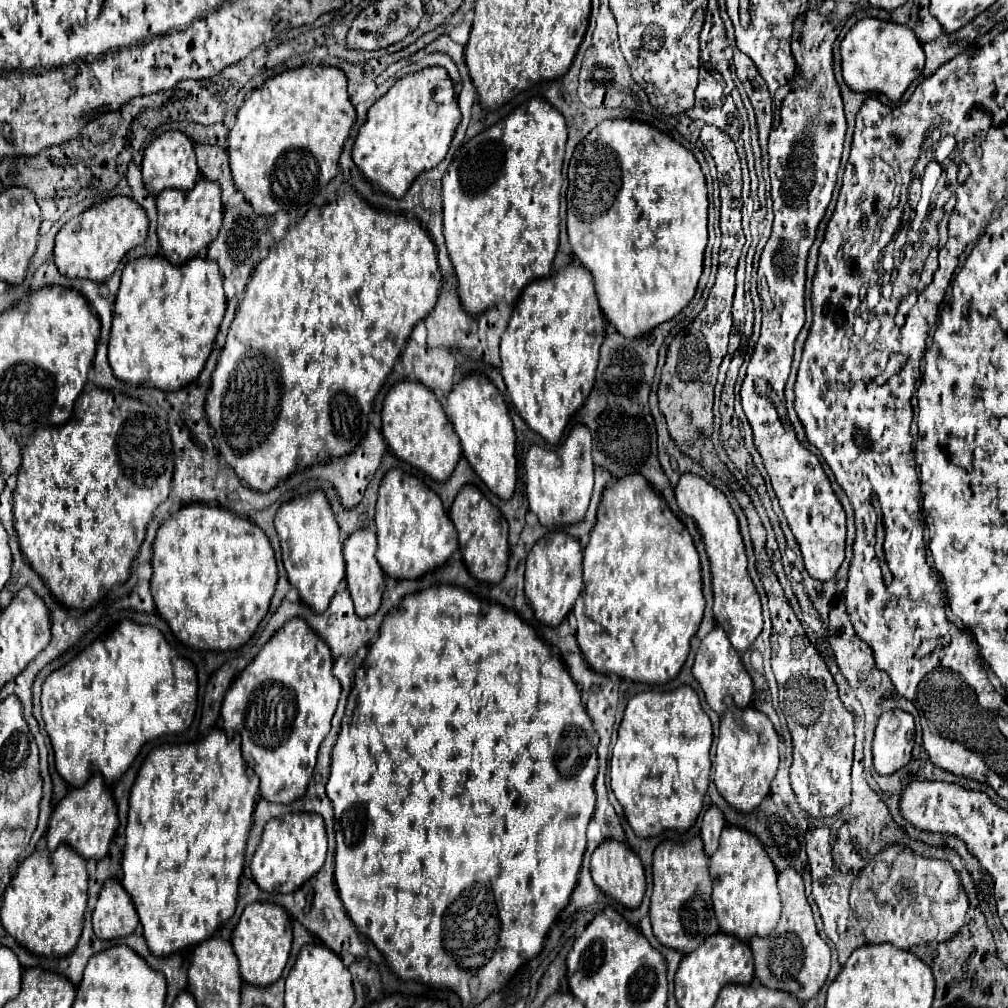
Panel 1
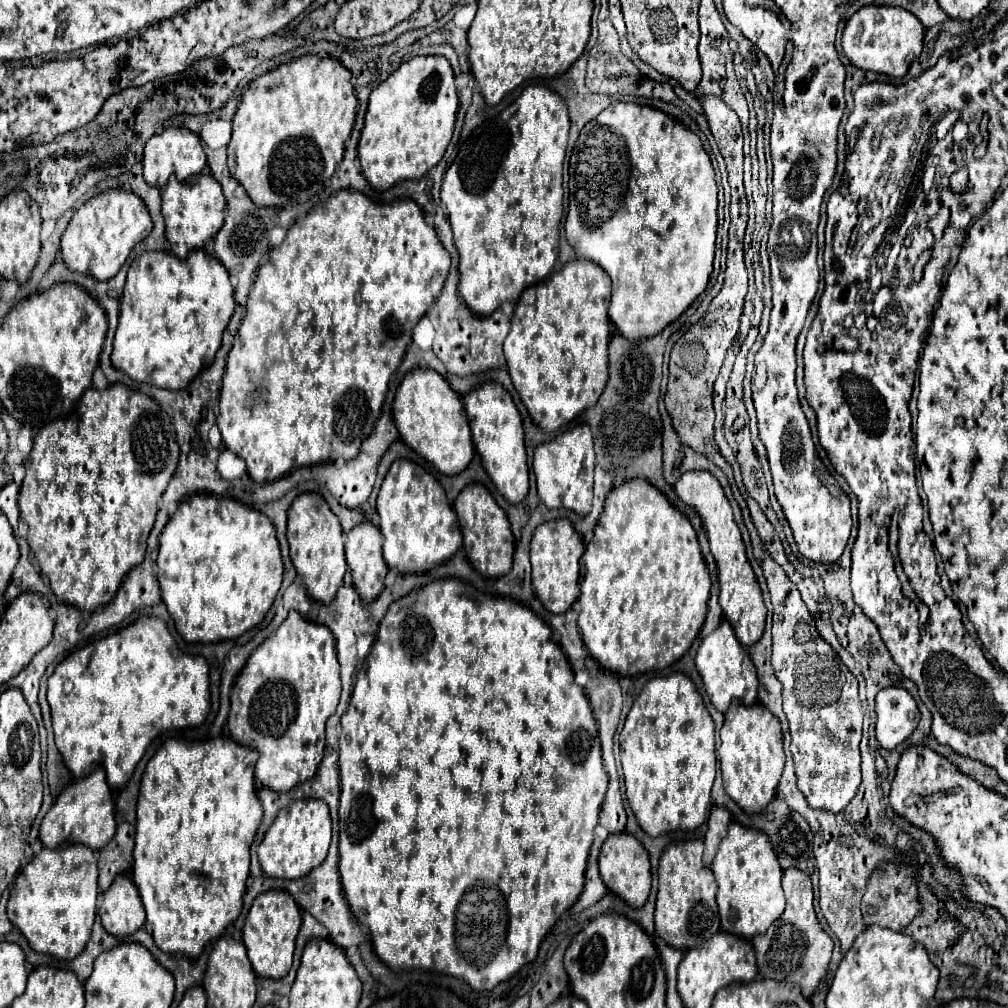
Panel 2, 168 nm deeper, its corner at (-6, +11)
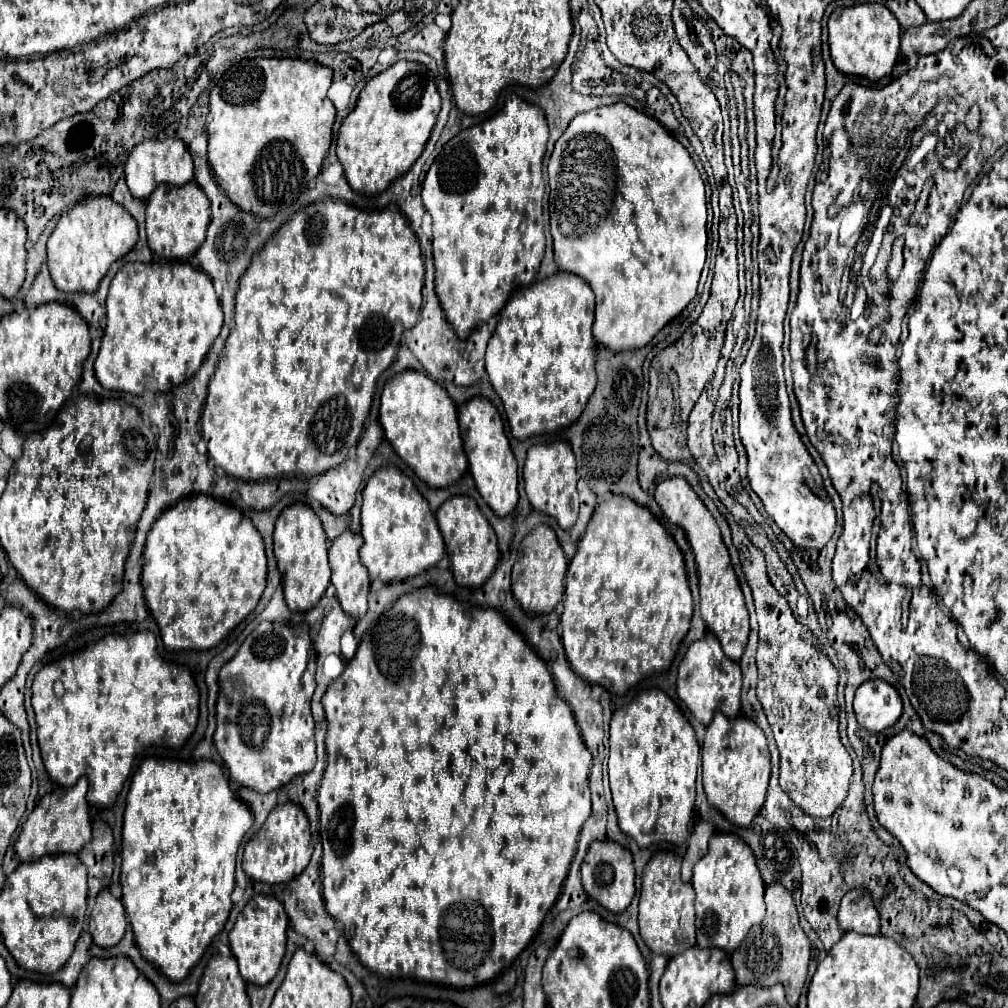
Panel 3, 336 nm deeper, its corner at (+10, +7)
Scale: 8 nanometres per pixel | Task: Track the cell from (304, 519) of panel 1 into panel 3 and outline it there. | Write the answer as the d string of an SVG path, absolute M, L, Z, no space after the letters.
M308 504L286 506L274 526L274 556L284 582L284 596L290 610L306 612L316 606L330 582L328 566L328 540L322 530L322 522Z

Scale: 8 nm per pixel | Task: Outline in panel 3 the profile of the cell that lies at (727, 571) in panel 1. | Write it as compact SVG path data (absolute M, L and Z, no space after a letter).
M680 476L662 480L656 486L654 498L660 504L664 516L670 522L676 522L678 526L684 528L686 538L692 546L692 552L694 552L696 564L698 564L698 578L700 578L700 610L702 610L702 618L704 618L708 630L718 636L722 650L728 658L740 660L740 656L746 648L746 642L748 642L748 632L750 632L748 612L746 612L746 604L744 604L744 594L738 586L738 578L730 564L728 548L722 542L722 534L720 534L720 528L718 528L714 516L708 512L708 508L696 496L696 492L692 492L692 488L688 488L688 482L680 480Z

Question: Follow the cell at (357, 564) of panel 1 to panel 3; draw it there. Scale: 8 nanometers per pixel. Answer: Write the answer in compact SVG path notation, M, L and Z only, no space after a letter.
M346 530L330 544L330 554L328 554L332 568L330 582L336 588L336 596L342 604L342 610L354 618L364 616L368 608L366 596L370 590L368 572L358 558L360 546L362 546L362 536Z

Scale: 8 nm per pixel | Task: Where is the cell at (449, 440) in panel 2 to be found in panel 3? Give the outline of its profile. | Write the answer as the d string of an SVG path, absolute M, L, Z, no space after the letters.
M406 370L386 382L380 400L380 424L396 454L430 488L444 488L456 482L468 468L456 404L450 400L448 392L426 374Z

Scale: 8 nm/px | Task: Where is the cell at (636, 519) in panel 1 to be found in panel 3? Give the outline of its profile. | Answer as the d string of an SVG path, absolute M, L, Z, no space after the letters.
M612 496L600 502L566 572L560 638L572 670L590 684L602 684L616 694L624 694L644 676L670 666L670 660L690 628L690 620L692 594L684 556L674 538L648 508L642 508L626 496Z

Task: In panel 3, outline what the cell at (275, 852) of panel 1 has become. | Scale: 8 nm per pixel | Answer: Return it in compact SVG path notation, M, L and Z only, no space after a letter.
M294 802L278 804L266 818L264 826L244 848L242 868L250 880L266 884L282 884L296 878L310 862L310 824L304 808Z

